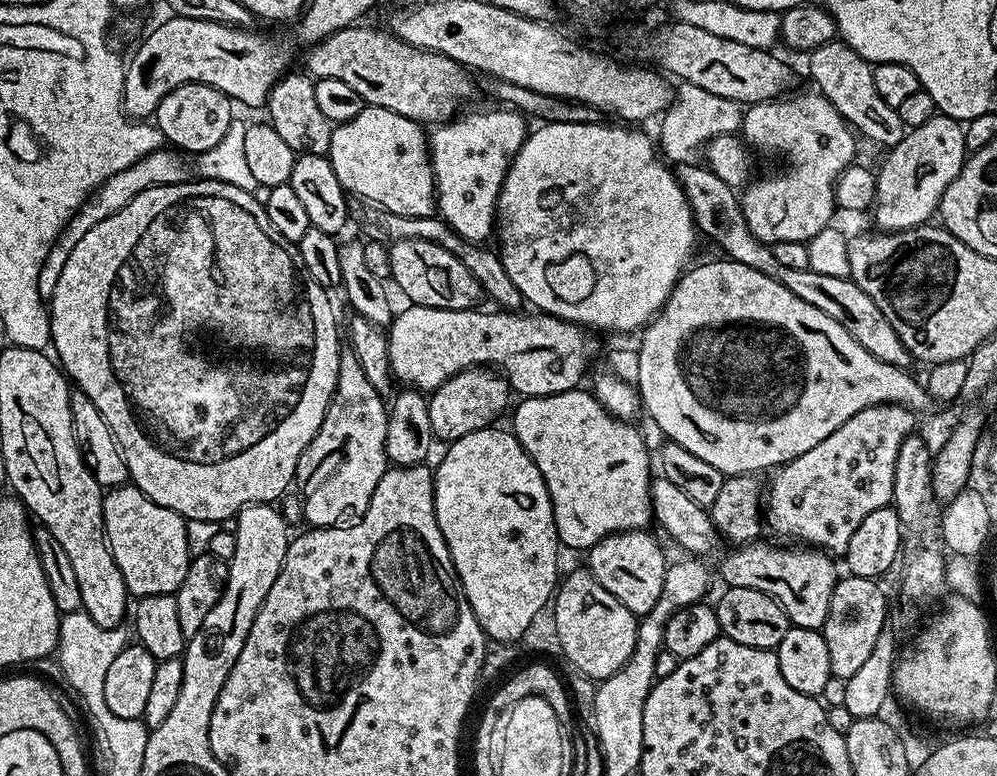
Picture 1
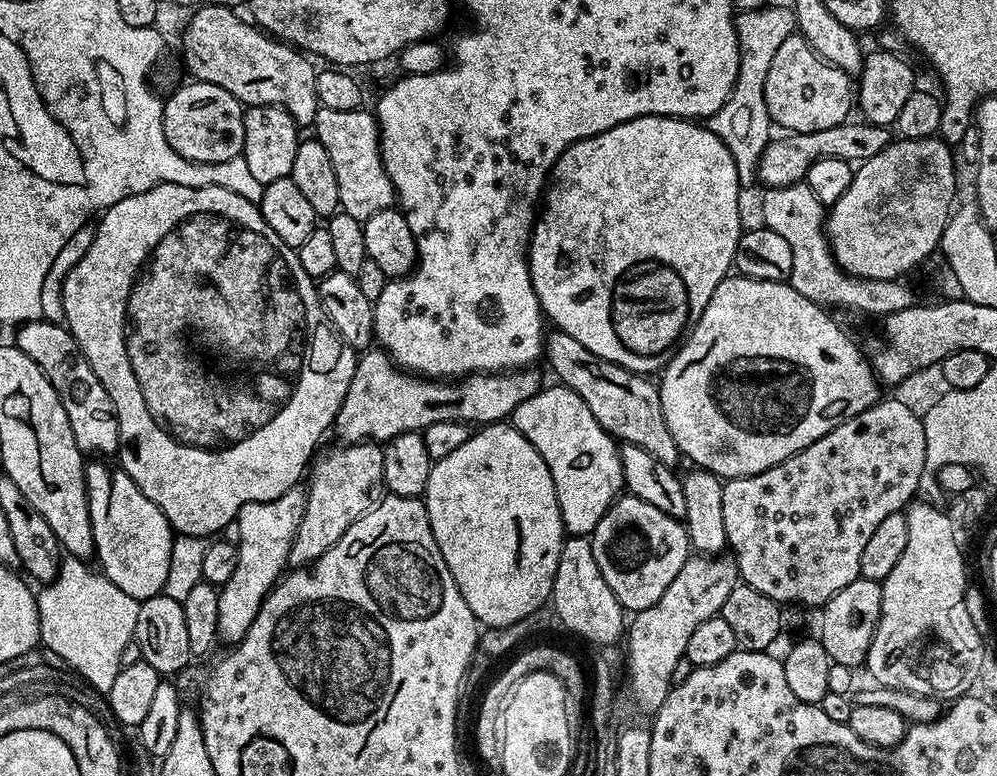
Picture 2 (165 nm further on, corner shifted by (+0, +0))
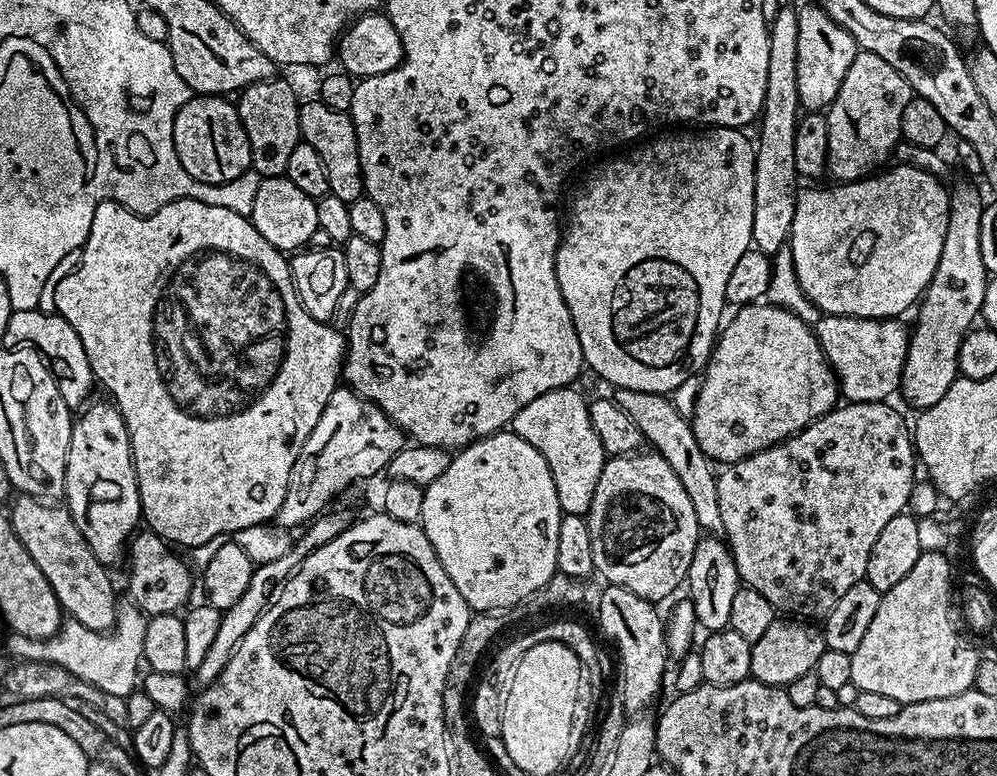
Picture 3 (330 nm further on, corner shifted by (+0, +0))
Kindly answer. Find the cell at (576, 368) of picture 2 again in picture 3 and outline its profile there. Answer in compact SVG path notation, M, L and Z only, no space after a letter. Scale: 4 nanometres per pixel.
M617 388L614 399L619 408L626 410L626 414L634 418L638 430L642 430L645 441L651 445L656 455L666 458L666 462L670 462L670 470L678 474L682 487L686 489L686 495L694 505L694 515L698 518L701 533L723 537L722 509L718 507L718 482L716 481L718 472L717 469L712 469L715 468L713 461L709 460L702 446L698 446L698 438L694 438L689 417L685 413L683 416L664 394Z

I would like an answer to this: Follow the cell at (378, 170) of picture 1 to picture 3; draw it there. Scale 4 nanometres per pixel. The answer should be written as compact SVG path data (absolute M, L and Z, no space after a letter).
M312 98L301 103L298 122L301 141L314 146L322 158L322 166L326 166L329 193L334 198L342 198L342 202L348 205L365 195L362 162L358 158L358 138L351 115L326 106L319 98Z

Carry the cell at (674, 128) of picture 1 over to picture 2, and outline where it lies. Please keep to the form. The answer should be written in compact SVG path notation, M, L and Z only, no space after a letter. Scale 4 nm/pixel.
M772 4L769 8L748 8L741 16L739 13L735 17L735 22L740 47L738 78L727 102L714 115L707 117L706 127L722 140L726 150L730 150L741 189L748 190L752 183L757 183L756 163L774 132L772 119L766 110L766 73L770 71L770 61L778 46L796 32L796 13L791 7L779 8Z

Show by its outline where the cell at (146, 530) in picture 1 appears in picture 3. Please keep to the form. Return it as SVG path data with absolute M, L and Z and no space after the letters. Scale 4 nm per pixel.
M107 399L89 403L75 417L70 438L70 450L66 462L66 486L63 499L68 512L74 518L78 530L82 530L82 538L94 550L94 554L105 566L113 566L125 559L126 549L134 533L141 527L140 495L138 494L138 478L132 457L132 443L126 422L116 409L115 403Z

